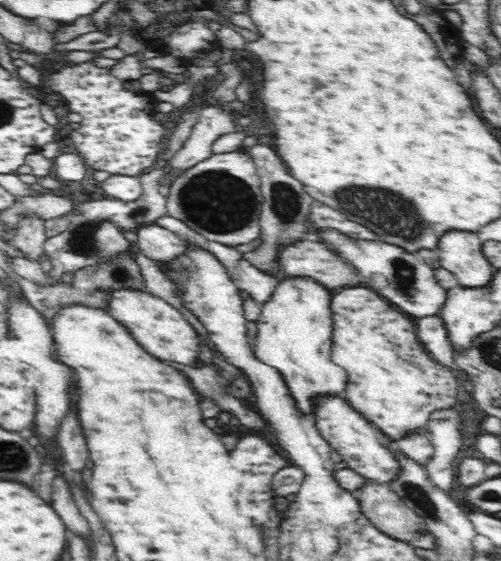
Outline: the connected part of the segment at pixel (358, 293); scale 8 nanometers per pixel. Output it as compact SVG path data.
M364 285L334 290L330 302L333 321L331 358L346 370L347 382L342 396L350 407L361 413L381 433L398 441L414 431L425 431L430 413L453 407L459 382L456 382L452 369L431 359L418 341L416 327L390 305L379 293Z

